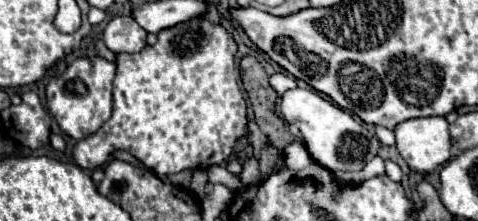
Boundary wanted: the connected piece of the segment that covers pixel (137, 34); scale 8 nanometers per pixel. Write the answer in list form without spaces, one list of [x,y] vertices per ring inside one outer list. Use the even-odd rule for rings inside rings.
[[[120,16],[106,24],[102,40],[114,54],[140,52],[146,46],[146,32],[134,22],[132,16]]]

